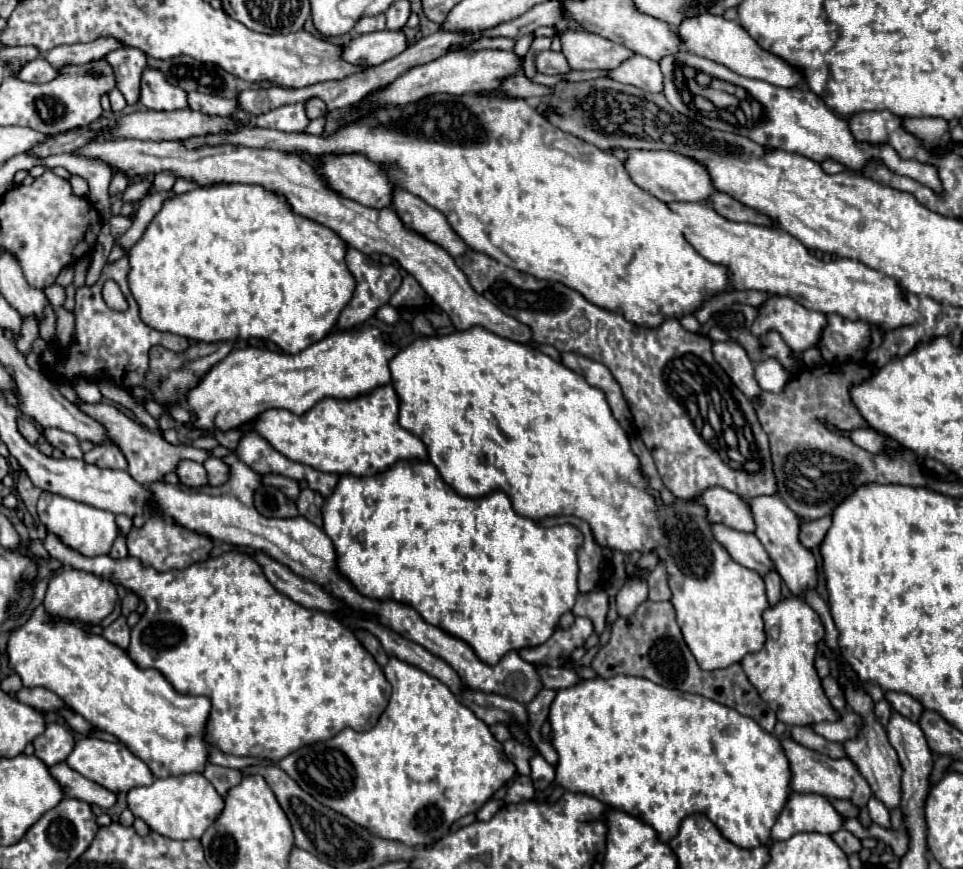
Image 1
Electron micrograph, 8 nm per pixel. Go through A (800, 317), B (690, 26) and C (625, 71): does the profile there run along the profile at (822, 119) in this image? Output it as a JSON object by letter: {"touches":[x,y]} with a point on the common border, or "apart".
{"A":"apart","B":{"touches":[737,72]},"C":{"touches":[663,76]}}

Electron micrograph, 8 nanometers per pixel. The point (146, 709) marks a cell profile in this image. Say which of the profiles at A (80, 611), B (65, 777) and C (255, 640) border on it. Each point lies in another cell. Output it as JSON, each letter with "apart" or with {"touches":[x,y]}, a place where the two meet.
{"A":{"touches":[60,617]},"B":"apart","C":{"touches":[176,690]}}

